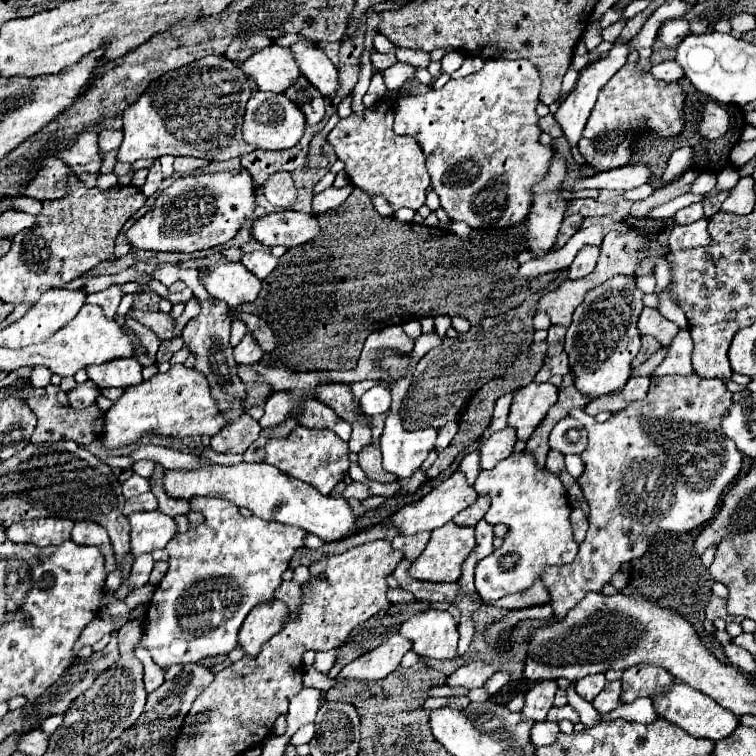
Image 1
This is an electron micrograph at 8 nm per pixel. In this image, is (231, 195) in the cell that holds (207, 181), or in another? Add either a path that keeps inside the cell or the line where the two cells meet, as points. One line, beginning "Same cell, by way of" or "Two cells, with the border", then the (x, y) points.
Same cell, by way of (221, 186)

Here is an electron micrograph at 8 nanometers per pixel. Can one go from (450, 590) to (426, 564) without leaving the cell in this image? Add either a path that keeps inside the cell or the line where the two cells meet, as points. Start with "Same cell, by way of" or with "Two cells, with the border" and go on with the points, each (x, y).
Two cells, with the border (411, 561), (411, 566), (408, 568), (407, 573), (416, 580), (423, 580), (433, 583), (456, 583)

